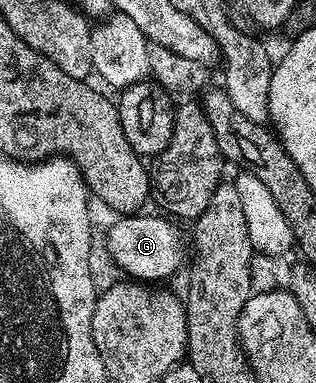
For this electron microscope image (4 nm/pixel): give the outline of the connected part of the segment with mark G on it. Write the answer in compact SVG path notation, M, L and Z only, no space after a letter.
M136 213L116 218L116 223L107 231L107 251L111 259L124 271L124 276L135 281L167 279L183 263L183 239L167 217L158 219L148 213Z

